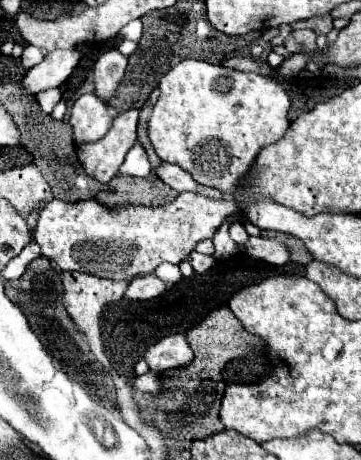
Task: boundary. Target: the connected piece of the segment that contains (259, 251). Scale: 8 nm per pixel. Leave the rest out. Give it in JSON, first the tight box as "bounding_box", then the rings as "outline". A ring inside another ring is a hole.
{"bounding_box":[240,236,288,266],"outline":[[[248,236],[248,240],[240,246],[248,256],[252,258],[258,258],[258,260],[264,260],[268,264],[274,264],[274,266],[284,266],[288,262],[288,248],[274,240],[274,238],[254,238],[254,236]]]}

